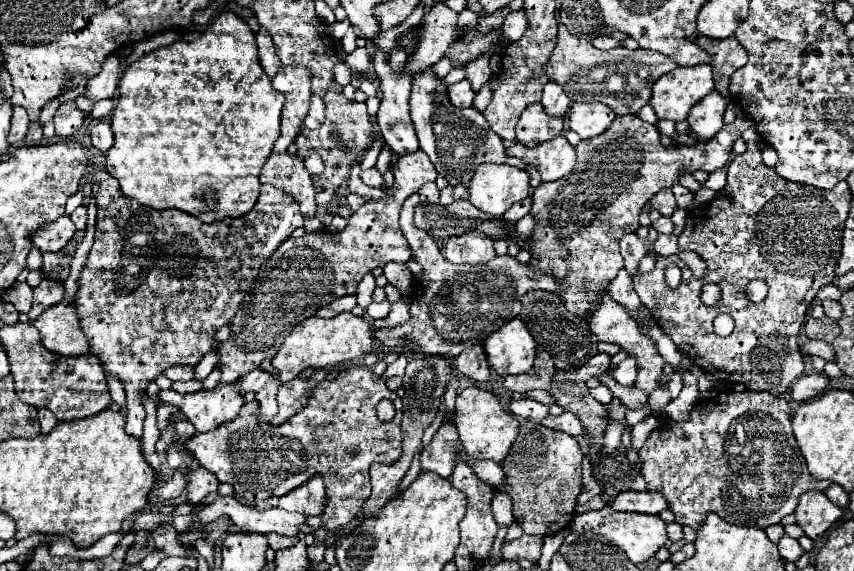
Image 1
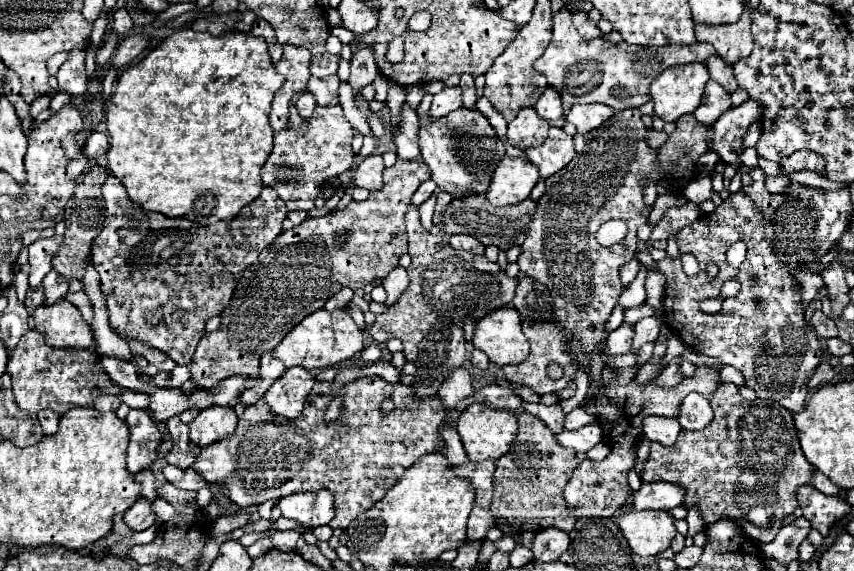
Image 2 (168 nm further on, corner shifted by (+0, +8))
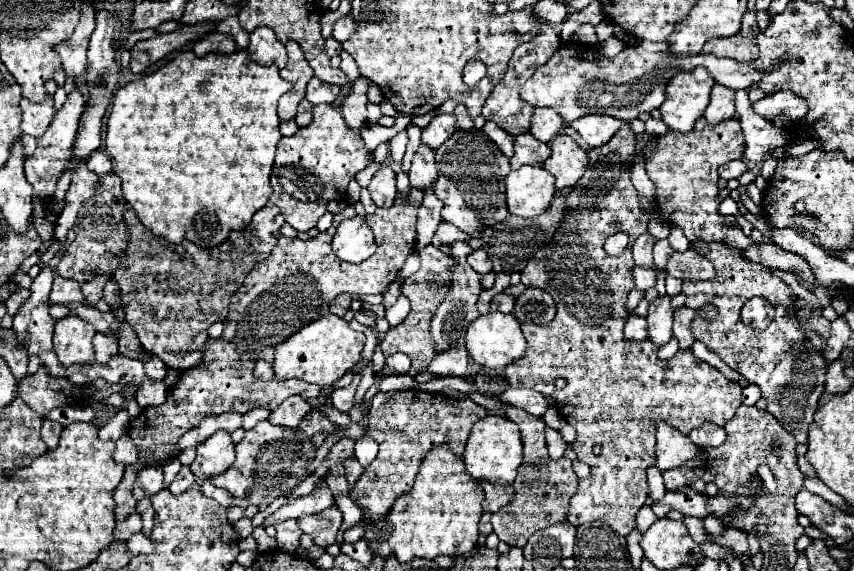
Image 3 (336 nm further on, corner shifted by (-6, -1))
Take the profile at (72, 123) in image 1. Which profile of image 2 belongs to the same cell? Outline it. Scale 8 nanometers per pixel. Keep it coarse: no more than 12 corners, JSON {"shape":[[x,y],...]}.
{"shape":[[71,50],[57,72],[59,88],[83,96],[85,50]]}

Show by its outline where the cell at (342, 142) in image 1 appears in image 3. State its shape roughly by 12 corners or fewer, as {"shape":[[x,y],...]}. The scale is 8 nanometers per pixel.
{"shape":[[311,79],[307,101],[313,105],[331,103],[337,97],[337,85]]}

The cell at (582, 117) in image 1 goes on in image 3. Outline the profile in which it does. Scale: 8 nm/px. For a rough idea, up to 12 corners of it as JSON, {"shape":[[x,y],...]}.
{"shape":[[585,115],[571,127],[591,147],[607,143],[623,125],[609,115]]}

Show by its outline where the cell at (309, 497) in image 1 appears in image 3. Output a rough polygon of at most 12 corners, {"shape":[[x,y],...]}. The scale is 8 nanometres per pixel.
{"shape":[[333,505],[301,515],[297,525],[315,545],[335,543],[343,515]]}

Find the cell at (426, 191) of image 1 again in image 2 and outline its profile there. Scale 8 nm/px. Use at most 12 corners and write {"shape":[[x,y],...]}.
{"shape":[[433,180],[423,182],[411,198],[419,208],[435,190]]}

